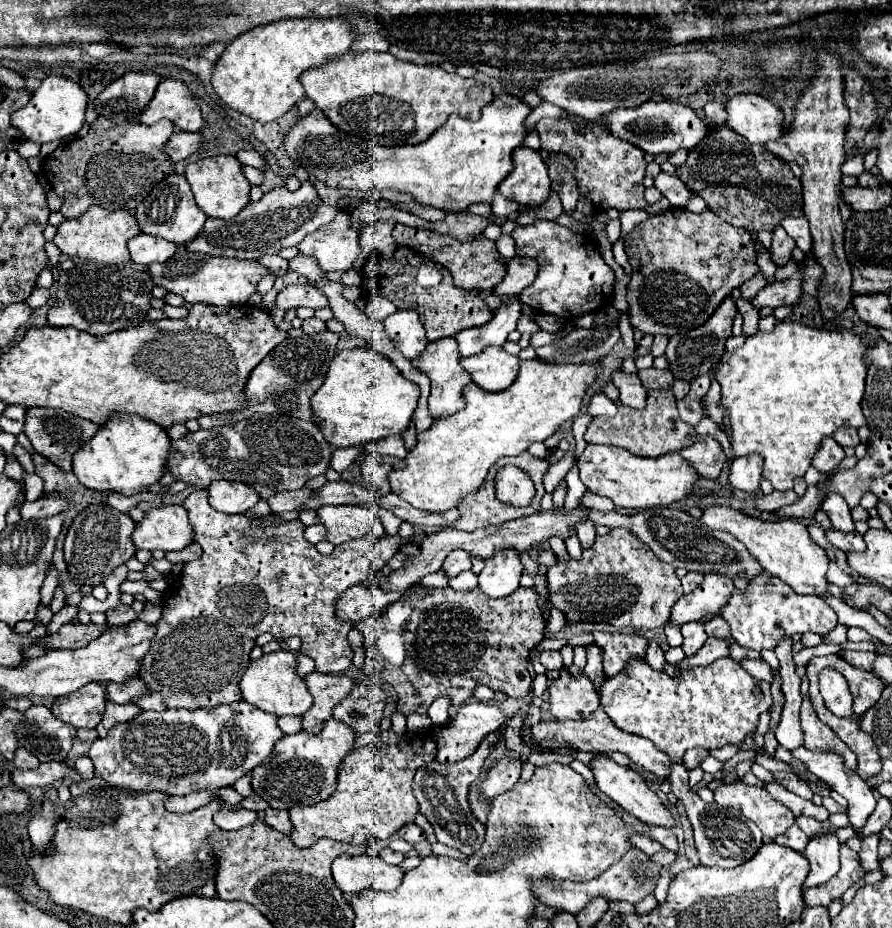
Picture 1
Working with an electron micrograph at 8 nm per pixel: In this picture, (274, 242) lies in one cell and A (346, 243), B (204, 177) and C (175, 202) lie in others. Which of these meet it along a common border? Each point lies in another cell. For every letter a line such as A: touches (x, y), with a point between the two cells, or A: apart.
A: touches (319, 228)
B: touches (229, 218)
C: touches (198, 233)

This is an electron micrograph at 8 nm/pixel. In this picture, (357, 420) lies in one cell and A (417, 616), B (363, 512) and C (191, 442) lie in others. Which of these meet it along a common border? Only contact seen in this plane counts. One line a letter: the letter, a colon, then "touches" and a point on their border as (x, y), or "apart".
A: apart
B: apart
C: touches (322, 434)

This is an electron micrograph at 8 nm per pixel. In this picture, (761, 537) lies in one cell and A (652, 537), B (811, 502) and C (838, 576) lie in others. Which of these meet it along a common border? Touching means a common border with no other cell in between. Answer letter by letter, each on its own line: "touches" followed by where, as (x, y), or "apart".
A: touches (735, 539)
B: touches (793, 518)
C: touches (828, 566)

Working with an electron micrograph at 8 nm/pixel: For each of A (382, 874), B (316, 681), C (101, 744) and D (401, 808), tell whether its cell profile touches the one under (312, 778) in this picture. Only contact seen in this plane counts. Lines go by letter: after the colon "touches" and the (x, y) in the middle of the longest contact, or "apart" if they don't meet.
A: apart
B: touches (319, 730)
C: touches (271, 754)
D: touches (331, 794)

